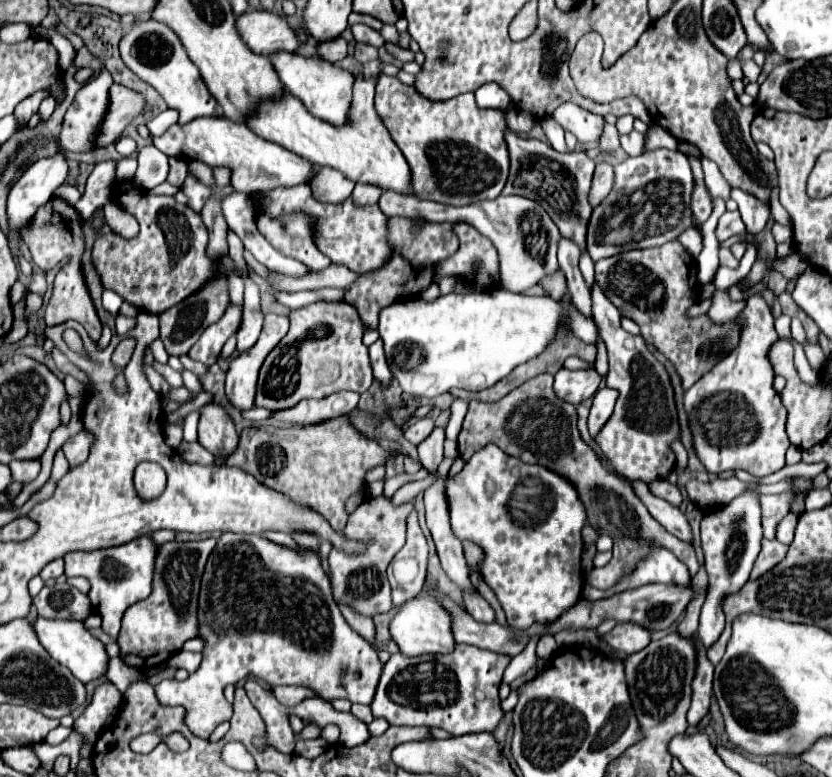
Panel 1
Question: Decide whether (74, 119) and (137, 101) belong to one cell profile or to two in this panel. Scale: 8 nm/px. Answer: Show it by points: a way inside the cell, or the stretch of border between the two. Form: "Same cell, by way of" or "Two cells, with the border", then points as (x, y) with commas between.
Two cells, with the border (94, 149), (95, 134), (97, 133), (101, 120), (103, 120), (104, 118), (104, 113), (107, 113), (108, 91), (110, 90), (111, 84), (113, 83)

